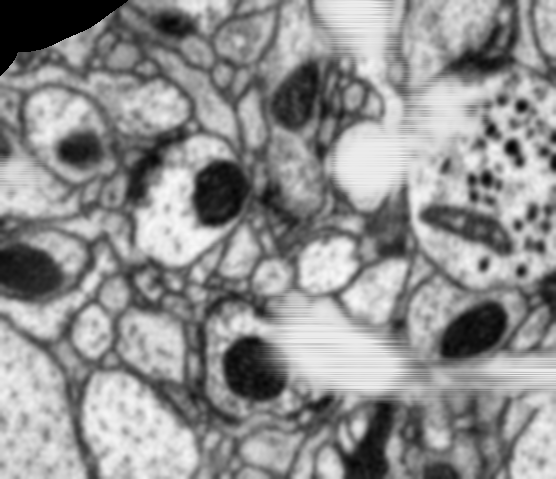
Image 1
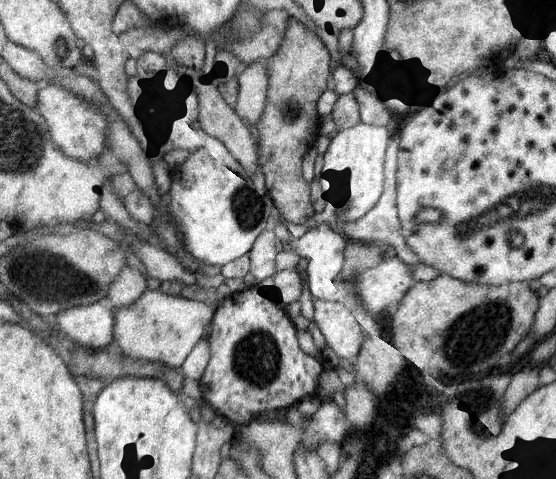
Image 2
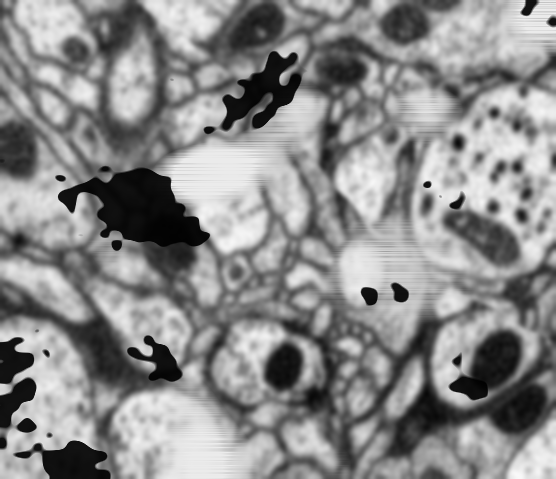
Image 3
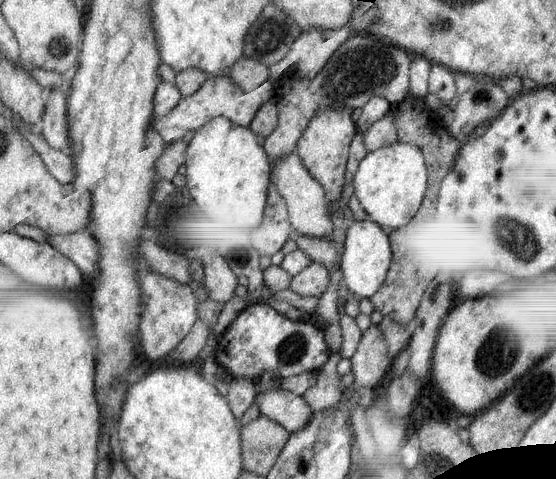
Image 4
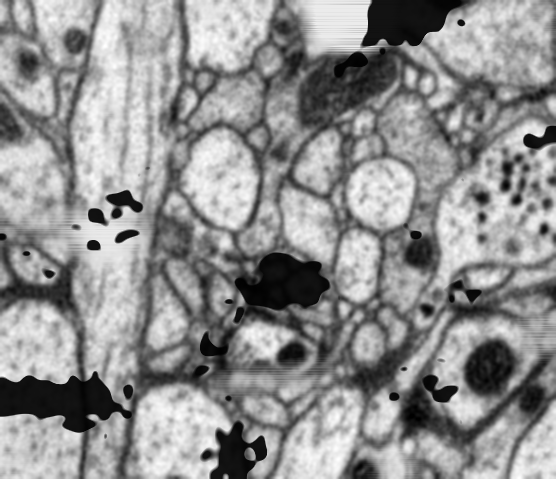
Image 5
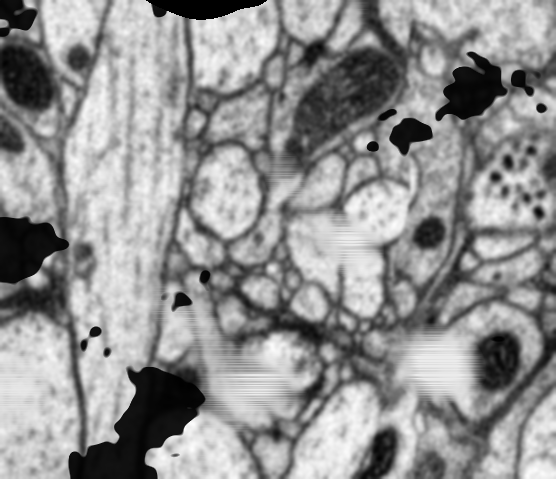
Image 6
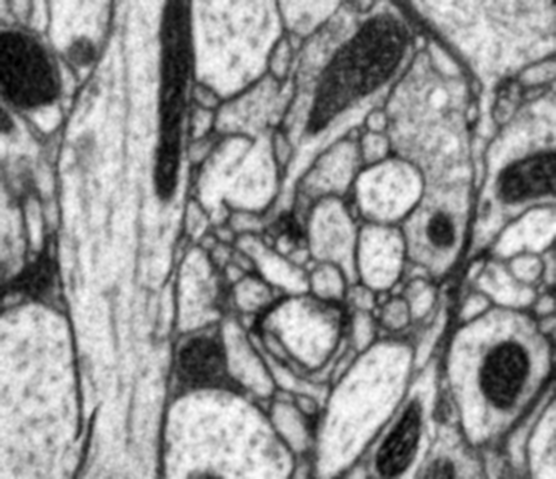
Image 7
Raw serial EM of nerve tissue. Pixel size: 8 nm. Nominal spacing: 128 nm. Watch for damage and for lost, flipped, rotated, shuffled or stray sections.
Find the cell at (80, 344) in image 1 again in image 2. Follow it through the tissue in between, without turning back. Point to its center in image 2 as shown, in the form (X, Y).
(91, 325)

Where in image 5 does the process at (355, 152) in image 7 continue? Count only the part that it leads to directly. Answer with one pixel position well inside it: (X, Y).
(318, 166)

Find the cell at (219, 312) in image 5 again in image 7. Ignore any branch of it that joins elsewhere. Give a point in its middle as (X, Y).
(251, 296)

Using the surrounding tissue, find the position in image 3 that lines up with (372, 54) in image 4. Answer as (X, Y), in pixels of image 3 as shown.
(351, 53)

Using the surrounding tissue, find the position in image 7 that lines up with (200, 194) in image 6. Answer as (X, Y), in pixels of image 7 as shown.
(195, 188)

